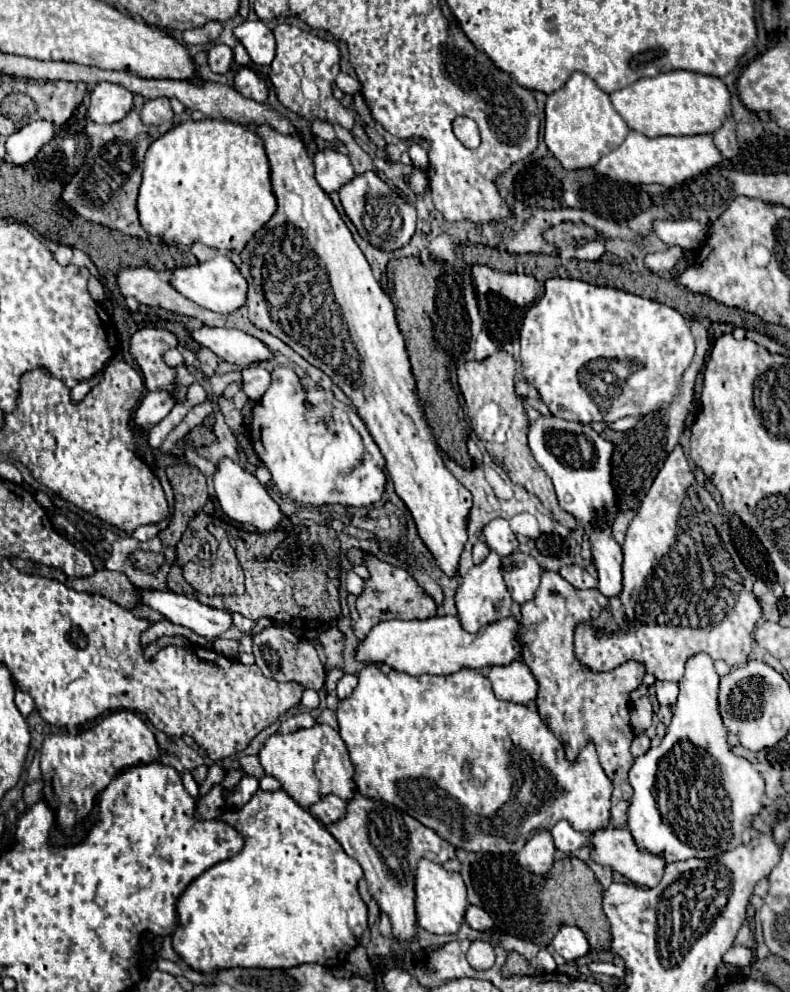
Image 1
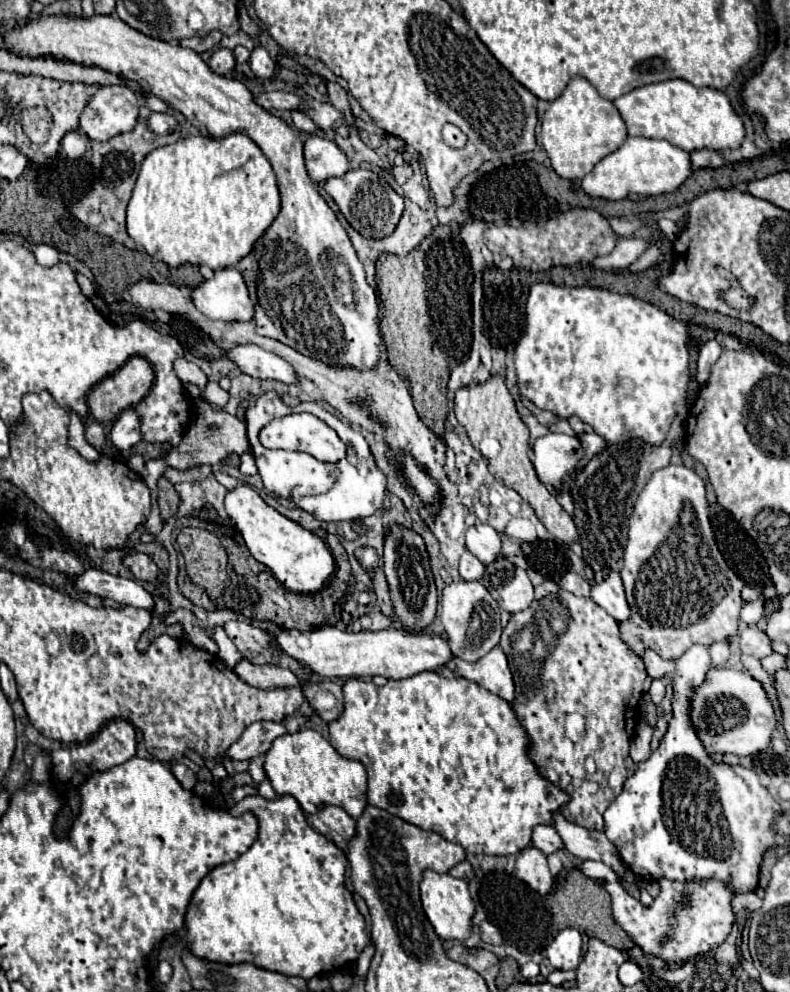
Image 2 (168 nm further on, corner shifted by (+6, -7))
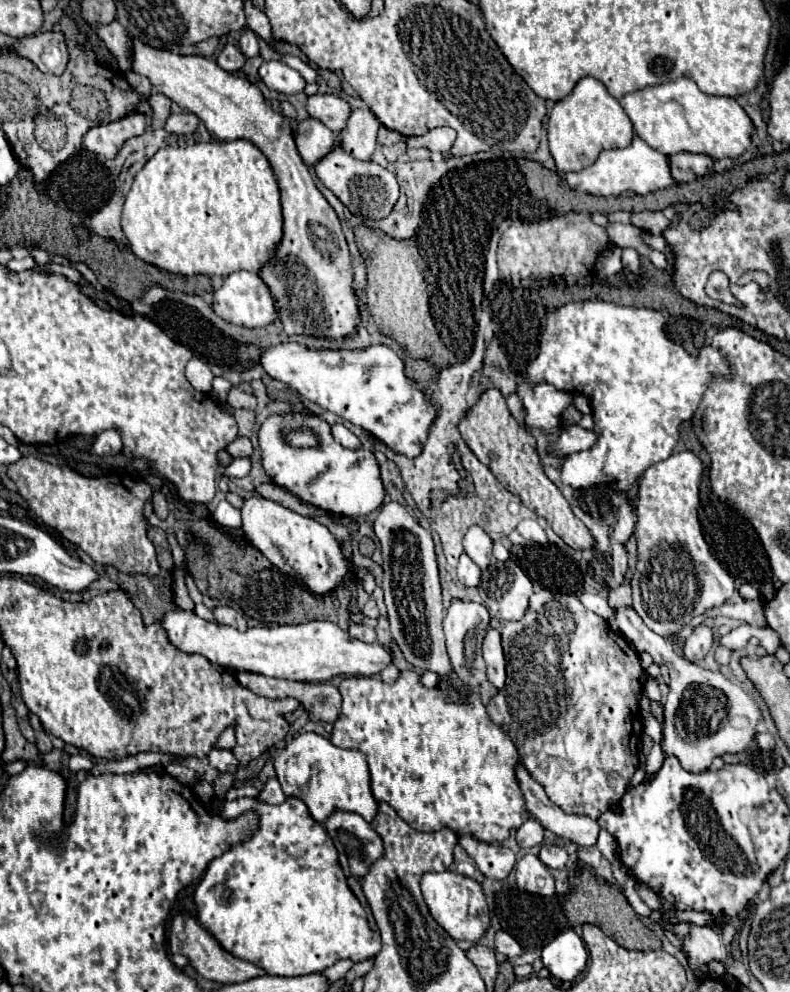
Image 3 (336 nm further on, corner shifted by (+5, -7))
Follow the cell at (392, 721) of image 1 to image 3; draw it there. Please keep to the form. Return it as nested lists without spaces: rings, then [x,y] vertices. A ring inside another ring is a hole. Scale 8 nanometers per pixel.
[[[411,670],[401,672],[399,680],[393,682],[393,684],[385,684],[383,680],[375,680],[375,678],[343,678],[343,682],[339,686],[339,692],[343,696],[343,710],[341,710],[339,718],[337,718],[337,722],[333,724],[331,742],[335,746],[339,746],[339,748],[361,750],[367,756],[367,764],[369,764],[369,772],[371,772],[371,792],[375,796],[375,800],[377,802],[387,802],[411,828],[421,830],[421,832],[435,832],[435,830],[447,826],[447,828],[451,828],[457,834],[471,832],[483,842],[503,842],[505,838],[509,838],[509,830],[511,828],[519,828],[529,818],[527,808],[525,808],[525,800],[523,800],[523,794],[519,790],[519,784],[517,784],[517,778],[515,778],[515,770],[513,770],[515,764],[519,762],[519,754],[517,754],[511,738],[499,726],[495,726],[489,720],[487,708],[481,702],[477,692],[473,692],[473,690],[463,692],[461,690],[461,694],[467,700],[467,704],[451,704],[451,702],[445,700],[445,692],[443,690],[421,686],[419,674],[411,672]]]

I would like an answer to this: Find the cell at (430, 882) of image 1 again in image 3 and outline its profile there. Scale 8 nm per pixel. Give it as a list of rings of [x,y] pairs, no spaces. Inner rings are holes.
[[[445,870],[445,872],[425,874],[421,880],[421,890],[423,890],[423,898],[425,898],[425,904],[429,906],[431,916],[437,920],[441,928],[445,928],[445,932],[453,940],[477,942],[479,938],[483,938],[483,934],[489,928],[491,918],[489,918],[489,906],[485,900],[485,892],[479,882],[463,874]]]

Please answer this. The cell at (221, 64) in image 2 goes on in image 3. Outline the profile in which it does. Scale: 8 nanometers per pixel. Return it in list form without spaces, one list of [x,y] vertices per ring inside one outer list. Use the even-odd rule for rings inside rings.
[[[227,44],[227,46],[221,50],[221,54],[217,56],[217,64],[219,64],[223,70],[227,70],[227,72],[237,72],[237,70],[241,70],[241,66],[245,64],[245,56],[243,56],[243,52],[241,52],[237,46]]]

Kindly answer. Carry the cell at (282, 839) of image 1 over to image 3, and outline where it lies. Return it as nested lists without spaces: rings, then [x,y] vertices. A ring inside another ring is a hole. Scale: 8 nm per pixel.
[[[237,798],[225,802],[221,816],[225,820],[235,820],[245,814],[245,806],[259,816],[257,830],[249,840],[245,840],[245,844],[235,844],[209,862],[199,886],[195,888],[197,920],[227,952],[275,976],[303,976],[323,972],[341,958],[361,962],[369,956],[377,956],[381,950],[379,932],[371,932],[363,906],[347,886],[337,860],[337,850],[325,826],[311,818],[307,806],[299,798],[287,798],[279,806],[255,798]]]

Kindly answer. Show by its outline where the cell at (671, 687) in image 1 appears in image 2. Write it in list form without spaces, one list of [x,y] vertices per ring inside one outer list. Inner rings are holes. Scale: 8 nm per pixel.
[[[654,680],[648,694],[650,694],[650,698],[652,698],[654,704],[660,704],[660,702],[664,700],[664,696],[666,696],[666,686],[664,686],[664,682],[662,682],[662,680]]]

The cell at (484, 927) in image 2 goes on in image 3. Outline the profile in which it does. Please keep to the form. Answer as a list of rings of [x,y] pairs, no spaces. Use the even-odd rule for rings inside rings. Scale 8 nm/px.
[[[497,932],[495,936],[495,946],[497,946],[497,952],[505,954],[507,958],[515,958],[515,956],[521,956],[523,954],[523,948],[519,946],[519,942],[515,938],[511,938],[507,932]]]

